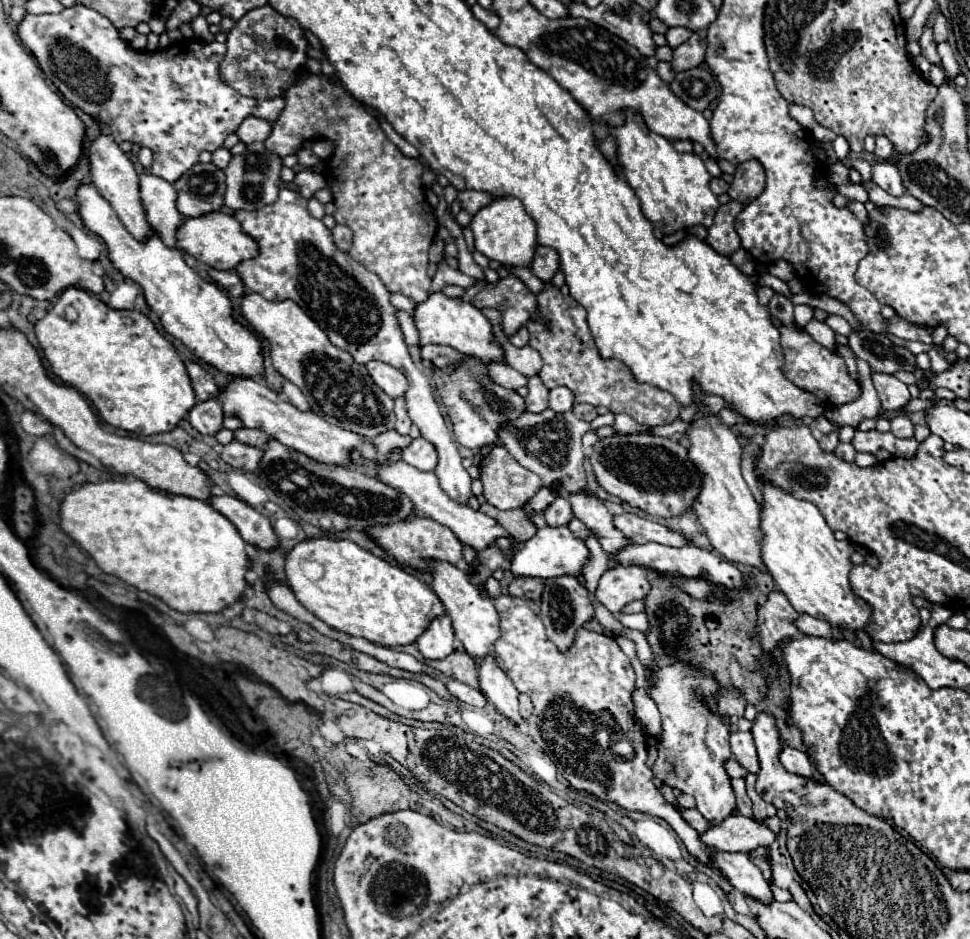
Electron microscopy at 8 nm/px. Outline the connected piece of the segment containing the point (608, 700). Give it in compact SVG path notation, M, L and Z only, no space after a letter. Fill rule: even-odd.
M499 596L491 598L491 602L501 618L501 638L493 648L495 662L515 688L533 700L535 710L527 718L529 734L553 760L569 786L605 802L615 802L625 810L637 810L665 820L699 862L713 866L697 830L693 830L681 814L663 800L653 784L653 772L645 764L647 734L635 718L631 702L635 672L615 640L579 628L571 648L561 652L547 638L541 618L529 608L525 598ZM621 740L627 740L633 746L631 756L617 754L615 744Z

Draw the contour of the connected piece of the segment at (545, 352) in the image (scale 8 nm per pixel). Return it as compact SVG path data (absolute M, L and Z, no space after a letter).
M547 284L545 290L537 294L537 310L533 312L527 330L531 334L529 344L539 350L543 358L539 378L549 390L567 386L573 392L575 402L607 406L613 414L625 412L639 424L647 426L671 424L679 418L681 404L673 398L673 394L649 384L639 384L623 362L601 358L587 326L585 308L569 294L561 294L561 290L553 284Z

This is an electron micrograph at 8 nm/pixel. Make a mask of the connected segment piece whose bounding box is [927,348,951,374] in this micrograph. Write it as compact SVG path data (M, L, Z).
M931 348L927 354L929 354L929 358L931 358L931 370L933 370L933 372L941 374L941 372L945 372L945 370L951 366L951 364L949 364L937 350Z

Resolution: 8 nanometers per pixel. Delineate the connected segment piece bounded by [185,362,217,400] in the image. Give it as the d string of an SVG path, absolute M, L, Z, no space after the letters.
M187 362L185 368L187 368L187 374L191 378L191 384L193 384L197 398L199 400L213 398L213 390L217 390L217 384L213 382L211 374L199 362Z

